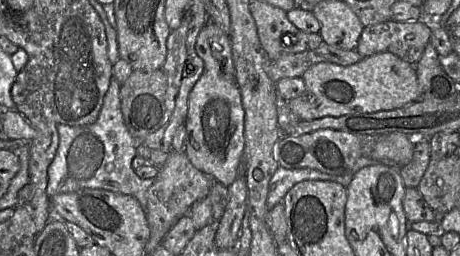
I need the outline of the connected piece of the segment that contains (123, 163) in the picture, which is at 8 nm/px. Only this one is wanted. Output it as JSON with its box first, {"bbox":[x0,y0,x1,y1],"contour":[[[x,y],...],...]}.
{"bbox":[47,78,155,214],"contour":[[[112,78],[104,96],[96,121],[86,126],[57,125],[59,135],[55,156],[48,167],[47,195],[51,199],[60,193],[80,189],[105,189],[131,195],[140,203],[146,214],[146,192],[155,178],[140,178],[132,167],[138,141],[125,126],[120,101],[120,83]]]}

